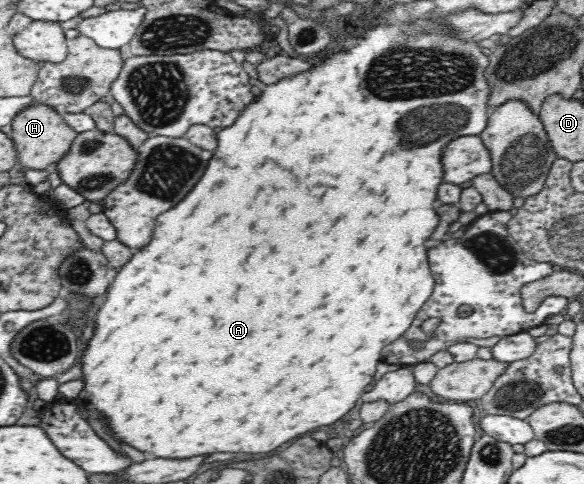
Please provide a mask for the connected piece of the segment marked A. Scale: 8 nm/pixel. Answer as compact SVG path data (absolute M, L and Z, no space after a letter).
M434 16L434 18L426 18L426 20L416 20L416 22L399 22L399 20L376 20L376 21L375 21L375 22L371 22L371 25L370 25L370 26L369 26L369 27L367 27L367 28L366 28L366 30L365 30L365 29L361 29L361 28L359 28L359 25L354 25L354 24L351 24L351 25L349 25L349 26L350 26L350 27L351 27L351 32L352 32L352 33L354 33L354 35L356 35L356 46L350 46L350 47L349 47L349 48L343 48L343 49L342 49L342 51L338 51L338 52L335 52L335 53L333 53L333 54L331 54L331 55L330 55L330 56L329 56L329 57L327 57L327 58L320 58L320 59L318 59L318 60L322 60L322 62L318 62L318 60L315 60L315 61L311 61L311 62L312 62L312 66L314 66L314 68L312 68L312 70L310 70L310 72L306 72L306 70L304 70L304 74L294 74L294 75L293 75L293 76L294 76L294 78L292 78L292 76L290 76L290 78L282 78L282 79L281 79L281 80L280 80L280 82L274 82L274 83L273 83L273 84L270 84L270 86L266 86L266 87L265 87L265 88L264 88L264 90L263 90L263 91L262 91L262 93L261 93L261 95L260 95L260 96L259 96L259 97L255 97L255 98L254 98L254 99L253 99L253 100L252 100L252 102L250 102L250 103L249 103L249 104L248 104L248 106L246 106L246 110L243 110L243 111L242 111L242 116L240 116L240 118L238 118L238 120L236 120L236 122L234 122L234 124L232 124L232 126L230 126L230 128L228 128L228 126L226 126L226 127L225 127L225 128L226 128L226 130L222 130L222 132L220 132L220 134L218 134L218 148L216 148L216 152L214 152L214 156L212 156L212 160L210 160L210 164L208 164L208 168L206 168L206 172L204 172L204 176L202 176L202 178L200 178L200 182L198 182L198 184L196 184L196 186L194 186L194 188L192 188L192 192L190 192L190 194L188 194L188 196L186 196L186 198L184 198L184 200L182 200L182 202L180 202L180 204L176 204L176 206L174 206L174 208L172 208L172 210L168 210L168 212L164 212L164 214L160 214L160 218L158 218L158 220L156 220L156 230L154 230L154 236L152 236L152 242L150 242L150 244L148 244L148 246L144 246L144 248L142 248L142 249L137 249L137 250L136 250L136 252L135 252L135 253L134 253L134 254L133 254L133 255L132 255L132 258L130 258L130 260L129 260L129 261L128 261L128 262L127 262L127 263L126 263L126 264L125 264L125 265L124 265L124 266L123 266L123 267L119 267L119 268L117 268L117 269L116 269L116 270L114 270L114 272L113 272L113 275L112 275L112 278L114 278L114 274L116 274L116 280L112 280L112 282L111 282L111 284L112 284L112 286L110 286L110 288L108 288L108 293L107 293L107 294L106 294L106 302L104 302L104 306L102 306L102 308L100 308L100 310L98 310L98 314L96 314L96 332L94 332L94 336L92 336L92 338L90 338L90 340L88 340L88 346L86 346L86 350L84 350L84 351L83 351L83 353L81 353L81 354L80 354L80 355L81 355L81 356L82 356L82 358L81 358L81 359L80 359L80 364L82 364L82 366L81 366L81 369L82 369L82 374L83 374L83 375L84 375L84 379L83 379L83 381L84 381L84 388L83 388L83 390L82 390L82 391L81 391L81 392L80 392L80 393L79 393L79 394L78 394L78 396L77 396L77 399L79 399L79 400L80 400L80 401L82 401L82 403L83 403L83 404L84 404L84 405L85 405L85 410L86 410L86 411L91 411L91 412L94 412L94 414L95 414L95 415L96 415L96 414L97 414L97 415L98 415L98 414L99 414L99 416L106 416L106 422L107 422L107 423L108 423L108 426L110 426L110 430L112 430L112 436L113 436L113 437L114 437L114 440L116 440L116 442L126 442L126 444L130 444L130 446L132 446L132 448L136 448L136 450L140 450L140 452L150 452L150 454L152 454L152 456L156 456L156 457L155 457L155 458L178 458L178 460L180 460L180 458L192 458L192 456L200 456L200 454L202 454L202 456L210 456L210 454L216 454L216 452L244 452L244 454L262 454L262 452L274 452L274 451L276 451L276 450L277 450L277 449L279 449L279 448L280 448L280 444L288 444L288 443L289 443L289 441L290 441L290 438L292 438L292 439L293 439L293 438L296 438L296 439L298 439L298 438L299 438L299 437L300 437L300 436L301 436L301 435L304 435L304 434L308 434L308 433L310 433L310 432L311 432L311 431L316 431L316 430L320 430L320 428L321 428L321 427L322 427L322 426L324 426L324 427L326 427L326 428L327 428L327 427L328 427L328 424L330 424L330 425L333 425L333 424L336 424L336 422L337 422L337 421L339 421L339 420L341 420L341 418L342 418L342 417L343 417L343 416L344 416L344 415L345 415L345 414L346 414L346 413L347 413L347 412L350 412L350 410L352 410L352 408L354 408L354 405L355 405L355 404L356 404L356 400L358 400L358 398L360 398L360 396L362 396L362 393L363 393L363 392L364 392L364 388L366 388L366 386L368 386L368 384L372 384L372 382L374 382L374 374L376 374L376 366L378 366L378 364L380 364L380 362L381 362L381 361L382 361L382 356L383 356L383 353L382 353L382 350L383 350L383 348L384 348L384 347L385 347L385 346L388 346L388 345L389 345L389 344L392 344L392 342L394 342L394 341L395 341L395 340L396 340L396 339L399 339L399 338L400 338L400 337L401 337L401 336L402 336L402 335L403 335L403 334L404 334L404 333L405 333L405 332L406 332L406 331L407 331L407 330L408 330L408 329L409 329L409 328L410 328L410 325L411 325L411 324L412 324L412 323L413 323L413 321L414 321L414 320L415 320L415 318L416 318L416 315L417 315L417 314L418 314L418 313L419 313L419 310L420 310L420 309L421 309L421 306L422 306L422 305L423 305L423 304L424 304L424 303L425 303L425 302L426 302L426 301L428 301L428 300L429 300L429 299L430 299L430 296L431 296L431 295L432 295L432 292L433 292L433 289L434 289L434 286L435 286L435 281L434 281L434 278L433 278L433 276L432 276L432 271L431 271L431 270L430 270L430 265L429 265L429 264L428 264L428 258L426 258L426 248L424 248L424 240L428 240L428 236L430 236L430 234L432 234L432 230L434 230L434 228L436 228L436 226L438 226L438 222L440 222L440 220L438 220L438 218L440 218L440 216L439 216L439 215L438 215L438 214L436 214L436 210L434 210L434 200L436 200L436 194L438 194L438 192L437 192L437 191L438 191L438 190L439 190L439 188L438 188L438 186L440 186L440 184L443 184L443 180L444 180L444 164L443 164L443 152L444 152L444 149L445 149L445 148L446 148L446 146L448 146L448 145L449 145L449 142L450 142L450 141L451 141L451 140L454 140L454 139L455 139L455 138L458 138L458 137L462 137L462 136L470 136L470 135L479 135L479 134L480 134L480 133L482 133L482 132L483 132L483 130L484 130L484 129L485 129L485 128L486 128L486 125L487 125L487 122L488 122L488 119L489 119L489 116L490 116L490 112L491 112L491 110L490 110L490 106L488 106L488 103L487 103L487 102L488 102L488 99L489 99L489 94L490 94L490 91L491 91L491 88L490 88L490 87L489 87L489 84L488 84L488 83L487 83L487 79L486 79L486 78L485 78L485 70L486 70L486 69L487 69L487 66L488 66L488 65L489 65L489 58L490 58L490 54L491 54L491 53L492 53L492 51L490 51L490 50L487 50L487 49L486 49L486 48L482 48L482 47L480 47L480 46L479 46L479 45L478 45L478 42L471 42L471 40L465 40L465 38L459 38L459 36L455 36L455 34L453 34L453 28L451 28L451 26L447 26L447 24L443 24L443 20L444 20L444 19L445 19L445 17L442 17L442 16Z

